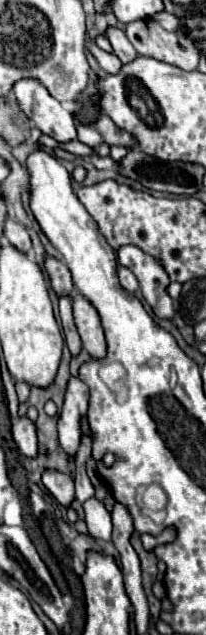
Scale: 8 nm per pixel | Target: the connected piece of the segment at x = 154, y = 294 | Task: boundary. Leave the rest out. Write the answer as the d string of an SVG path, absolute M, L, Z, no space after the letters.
M123 245L121 251L117 251L117 259L123 267L127 267L135 273L135 277L141 285L143 297L153 307L153 313L157 317L165 317L165 319L173 317L173 313L175 313L173 301L165 293L165 287L169 285L169 275L161 267L161 263L135 245Z

